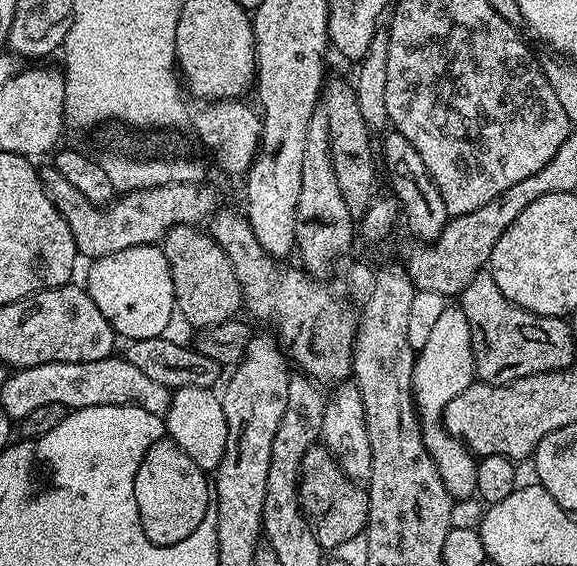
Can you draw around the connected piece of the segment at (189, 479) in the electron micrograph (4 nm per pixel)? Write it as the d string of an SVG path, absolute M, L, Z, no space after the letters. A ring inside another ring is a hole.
M163 437L148 449L137 468L133 480L136 507L140 514L140 539L146 540L146 546L154 549L178 549L186 546L184 542L204 521L204 515L210 512L212 497L207 474L199 468L186 451L169 437Z

